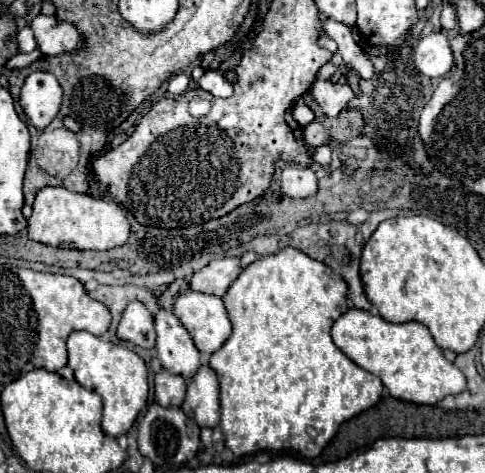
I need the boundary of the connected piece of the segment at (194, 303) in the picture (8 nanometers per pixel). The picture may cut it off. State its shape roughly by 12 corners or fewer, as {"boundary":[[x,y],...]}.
{"boundary":[[183,293],[173,313],[203,357],[231,335],[219,297]]}

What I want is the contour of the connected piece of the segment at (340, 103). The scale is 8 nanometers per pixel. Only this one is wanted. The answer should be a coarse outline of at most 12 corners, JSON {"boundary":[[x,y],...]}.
{"boundary":[[321,79],[311,95],[327,117],[355,97],[347,83]]}

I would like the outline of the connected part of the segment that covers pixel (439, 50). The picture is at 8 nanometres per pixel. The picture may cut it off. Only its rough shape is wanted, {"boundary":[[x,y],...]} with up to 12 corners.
{"boundary":[[445,33],[421,37],[415,65],[427,77],[443,77],[453,67]]}

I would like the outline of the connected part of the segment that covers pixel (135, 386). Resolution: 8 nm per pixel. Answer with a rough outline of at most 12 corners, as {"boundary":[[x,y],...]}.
{"boundary":[[73,331],[75,381],[105,399],[103,433],[127,433],[147,405],[135,351]]}

